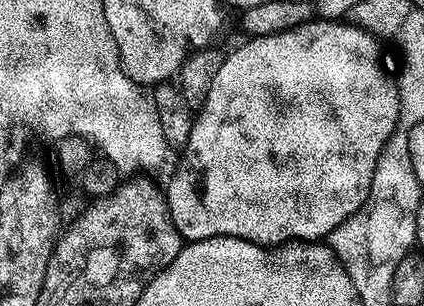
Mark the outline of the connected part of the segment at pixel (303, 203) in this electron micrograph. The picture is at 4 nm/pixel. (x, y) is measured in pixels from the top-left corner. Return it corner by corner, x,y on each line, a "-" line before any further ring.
314,19
277,34
251,37
245,41
244,45
237,46
231,54
228,52
224,56
221,67
217,67
217,75
213,75
205,103
194,114
188,143
181,149
183,158
175,174
168,179
167,189
165,185
167,210
187,243
214,237
240,237
264,247
322,242
330,238
331,232
341,227
341,223
348,221
369,195
379,156
399,127
399,86
396,78
383,70
383,61
379,58
380,42
374,35
343,19

